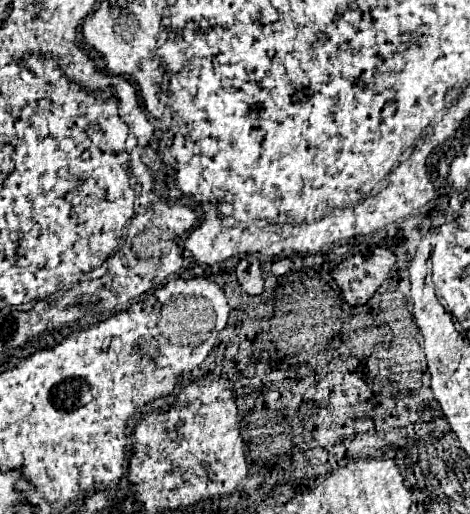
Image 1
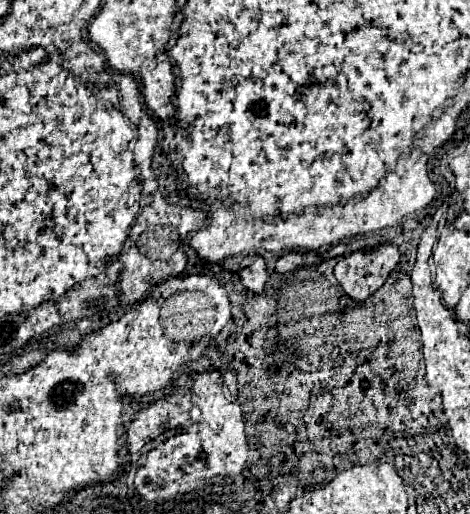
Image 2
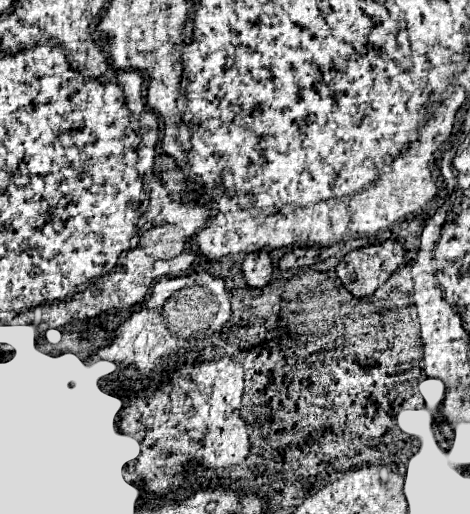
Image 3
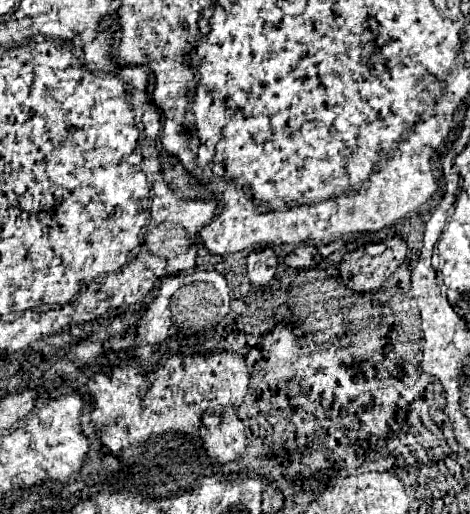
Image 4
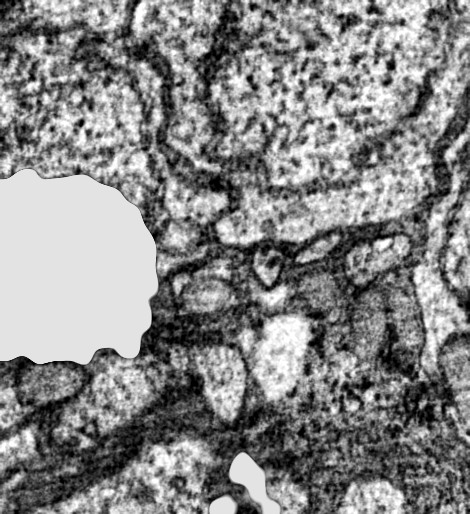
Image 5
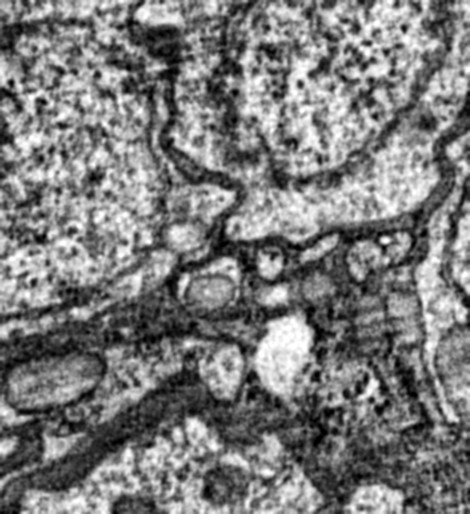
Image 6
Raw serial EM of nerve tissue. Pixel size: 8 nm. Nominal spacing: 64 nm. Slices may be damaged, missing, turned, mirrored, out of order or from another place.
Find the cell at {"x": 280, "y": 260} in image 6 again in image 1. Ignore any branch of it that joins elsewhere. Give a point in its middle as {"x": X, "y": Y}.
{"x": 249, "y": 272}

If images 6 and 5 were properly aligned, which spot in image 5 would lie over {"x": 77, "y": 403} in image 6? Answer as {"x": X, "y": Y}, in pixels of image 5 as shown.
{"x": 77, "y": 403}

